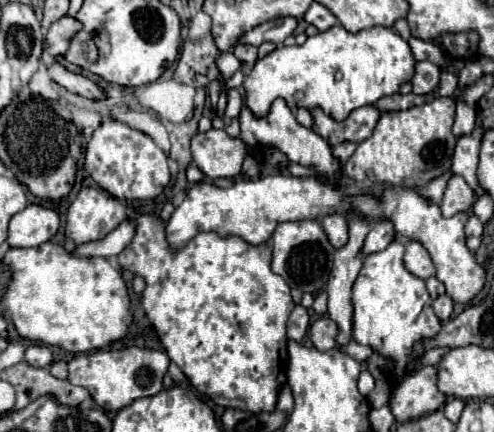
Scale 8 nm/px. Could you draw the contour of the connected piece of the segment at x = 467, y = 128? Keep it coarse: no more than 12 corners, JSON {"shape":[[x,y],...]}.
{"shape":[[464,102],[456,104],[452,126],[456,138],[472,134],[476,110]]}

